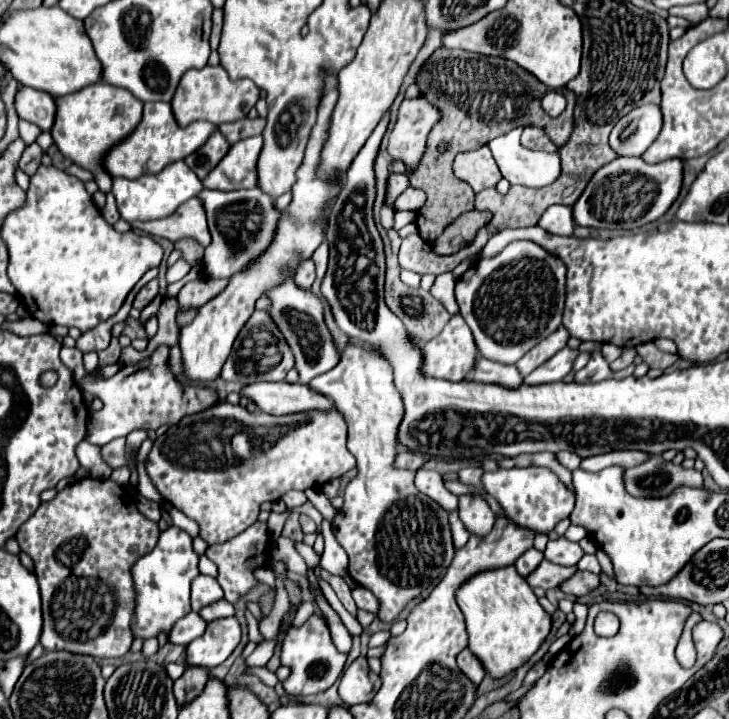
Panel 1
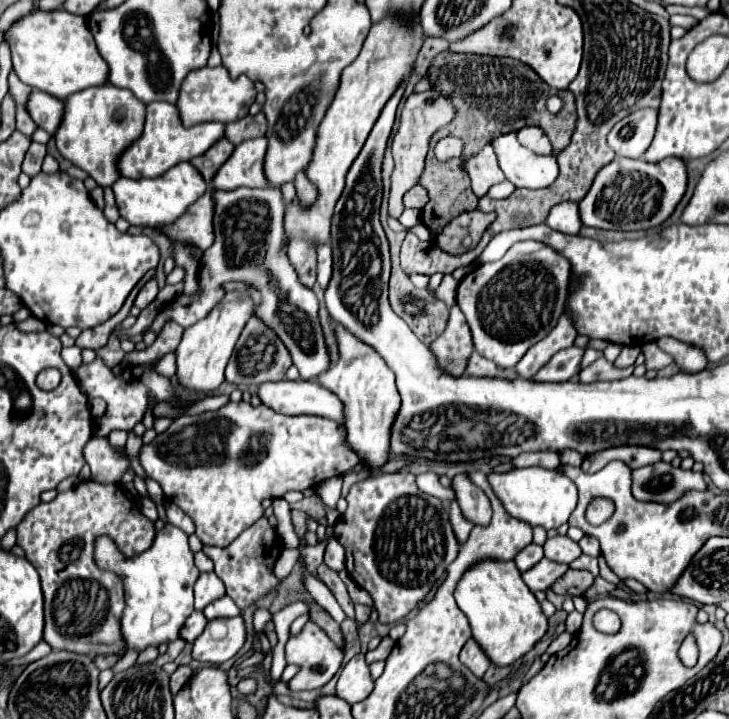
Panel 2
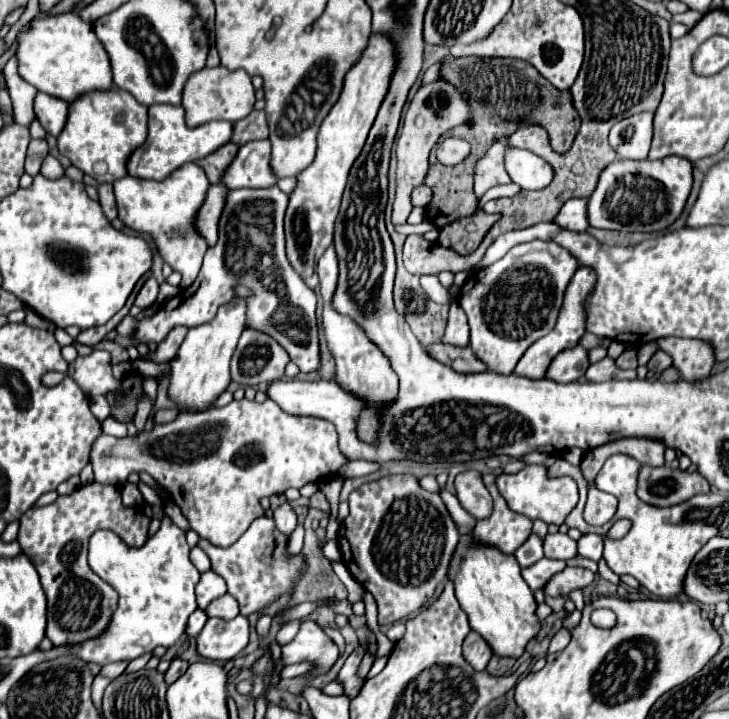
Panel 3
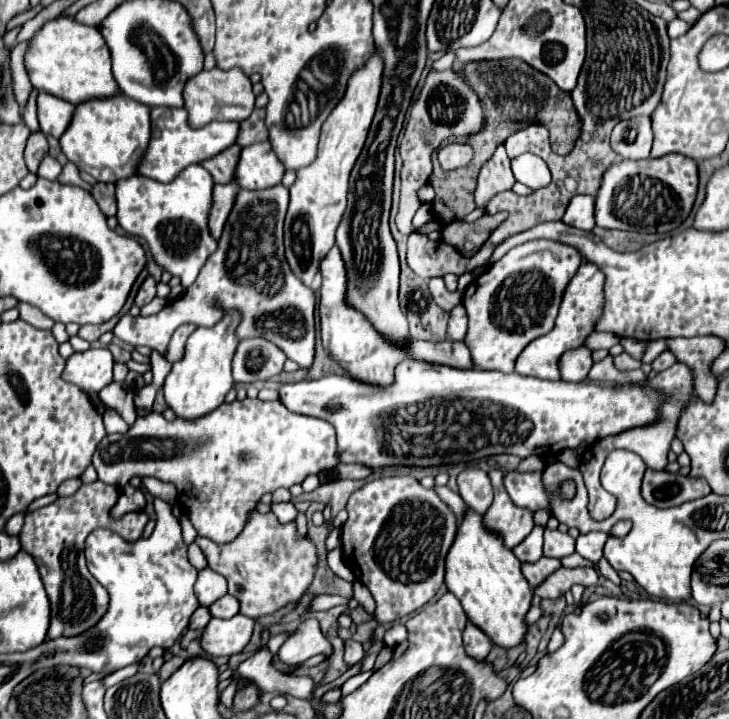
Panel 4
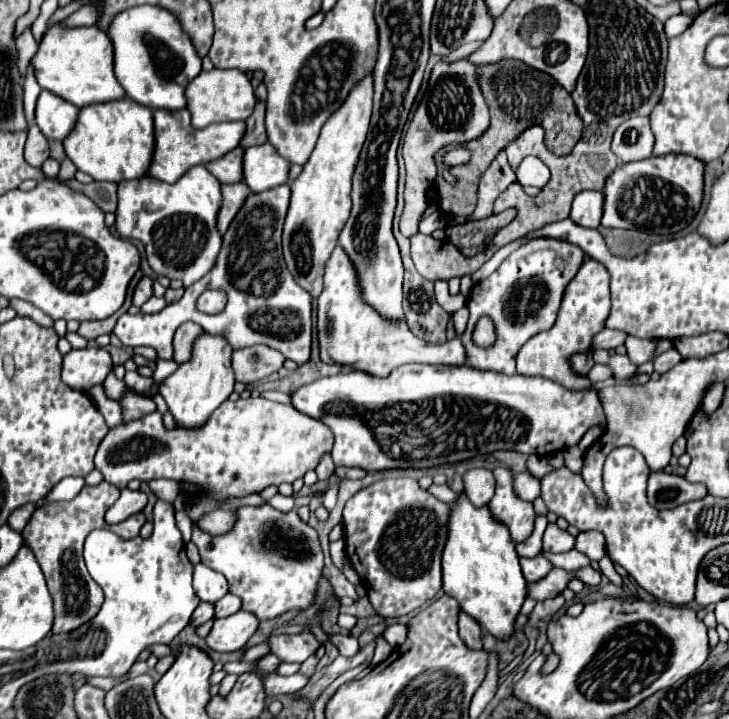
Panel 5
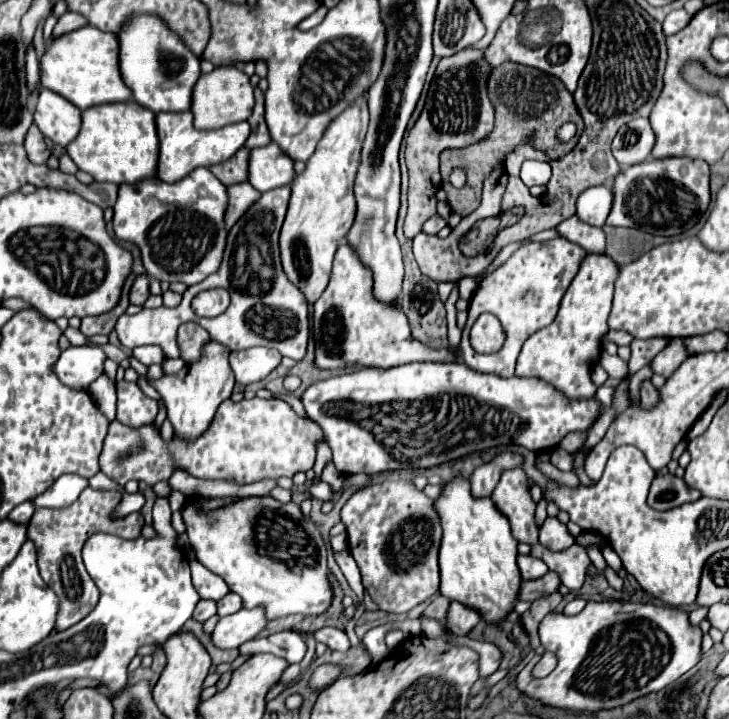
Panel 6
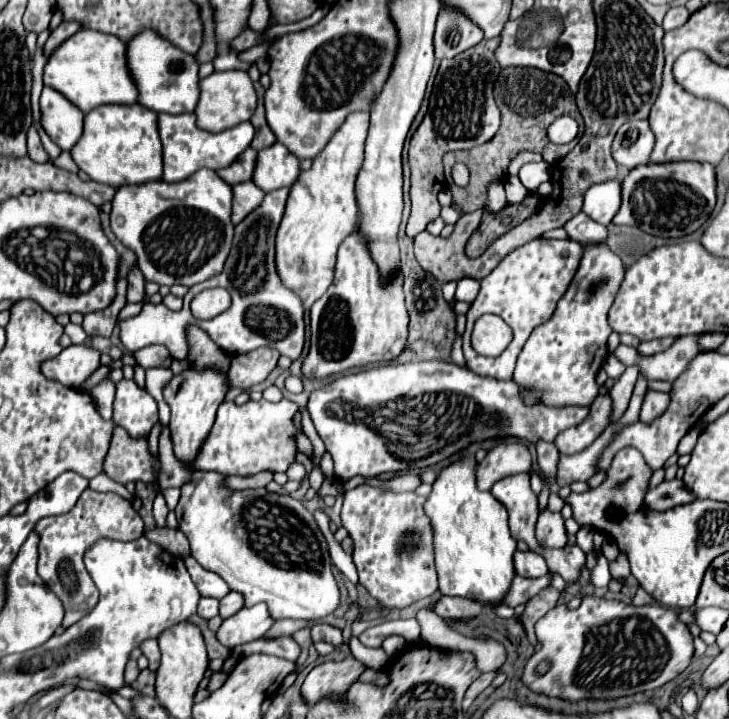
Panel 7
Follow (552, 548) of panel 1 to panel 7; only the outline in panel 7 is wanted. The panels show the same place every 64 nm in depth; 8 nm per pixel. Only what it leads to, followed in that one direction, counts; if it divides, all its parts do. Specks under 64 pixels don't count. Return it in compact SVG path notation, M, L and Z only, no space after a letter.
M542 512L538 516L538 524L536 524L536 538L542 546L546 548L564 548L568 544L568 534L564 528L564 518L560 516L560 512Z

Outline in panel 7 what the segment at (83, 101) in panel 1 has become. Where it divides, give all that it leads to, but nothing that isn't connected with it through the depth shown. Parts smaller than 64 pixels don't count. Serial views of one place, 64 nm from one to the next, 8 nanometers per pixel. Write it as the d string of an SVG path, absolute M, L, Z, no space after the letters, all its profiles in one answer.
M98 106L84 118L82 138L72 146L70 154L80 170L94 182L120 188L124 184L140 184L162 176L162 144L158 138L158 114L140 106Z

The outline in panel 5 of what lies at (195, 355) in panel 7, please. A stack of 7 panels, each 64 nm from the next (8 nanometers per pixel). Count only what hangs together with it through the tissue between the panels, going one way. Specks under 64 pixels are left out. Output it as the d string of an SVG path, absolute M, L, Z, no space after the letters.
M186 322L176 330L176 334L174 334L174 356L172 356L174 362L182 364L190 358L192 338L196 338L198 332L202 332L202 326L198 326L194 322Z

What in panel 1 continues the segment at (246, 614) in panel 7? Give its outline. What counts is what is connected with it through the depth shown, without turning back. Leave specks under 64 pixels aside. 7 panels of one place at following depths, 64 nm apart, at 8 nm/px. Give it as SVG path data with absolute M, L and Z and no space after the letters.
M236 618L210 622L206 632L186 646L186 662L190 666L214 668L222 664L240 642L240 624Z

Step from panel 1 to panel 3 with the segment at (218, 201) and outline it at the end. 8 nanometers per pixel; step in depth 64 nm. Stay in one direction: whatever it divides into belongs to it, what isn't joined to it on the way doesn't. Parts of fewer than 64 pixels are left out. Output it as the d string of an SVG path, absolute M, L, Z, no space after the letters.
M278 186L264 190L230 190L226 194L226 206L218 224L218 244L208 248L196 282L160 306L152 318L136 322L132 316L126 316L116 328L118 334L130 336L136 332L140 342L160 342L174 326L188 326L188 304L194 304L194 316L206 316L208 322L214 318L216 308L228 304L234 298L234 284L244 284L252 290L252 296L246 300L248 326L266 332L280 342L300 372L316 372L320 368L316 294L302 282L286 258L282 224L286 206L288 196Z

